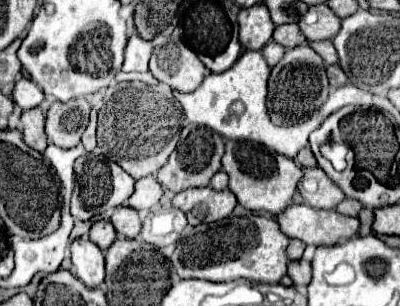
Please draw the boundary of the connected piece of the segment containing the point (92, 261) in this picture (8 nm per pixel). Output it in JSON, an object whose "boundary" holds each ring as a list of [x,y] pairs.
{"boundary":[[[87,236],[73,240],[71,260],[73,260],[73,274],[87,288],[99,288],[103,284],[105,280],[103,252]]]}

